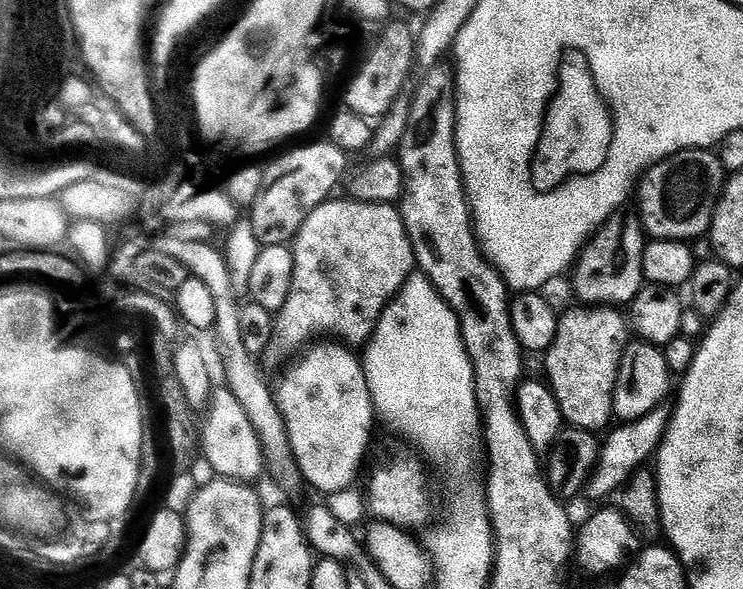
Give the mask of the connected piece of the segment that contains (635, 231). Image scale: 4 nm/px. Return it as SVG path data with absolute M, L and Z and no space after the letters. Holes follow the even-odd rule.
M620 218L609 219L584 245L571 269L572 292L584 306L631 305L632 299L645 287L642 254L646 240L639 227L624 228ZM641 236L641 237L640 237Z

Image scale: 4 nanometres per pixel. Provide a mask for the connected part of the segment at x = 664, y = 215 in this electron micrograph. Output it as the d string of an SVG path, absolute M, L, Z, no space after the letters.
M689 150L667 156L647 169L638 181L634 200L636 196L639 227L653 240L692 242L695 236L711 229L712 212L725 183L726 173L715 151Z

